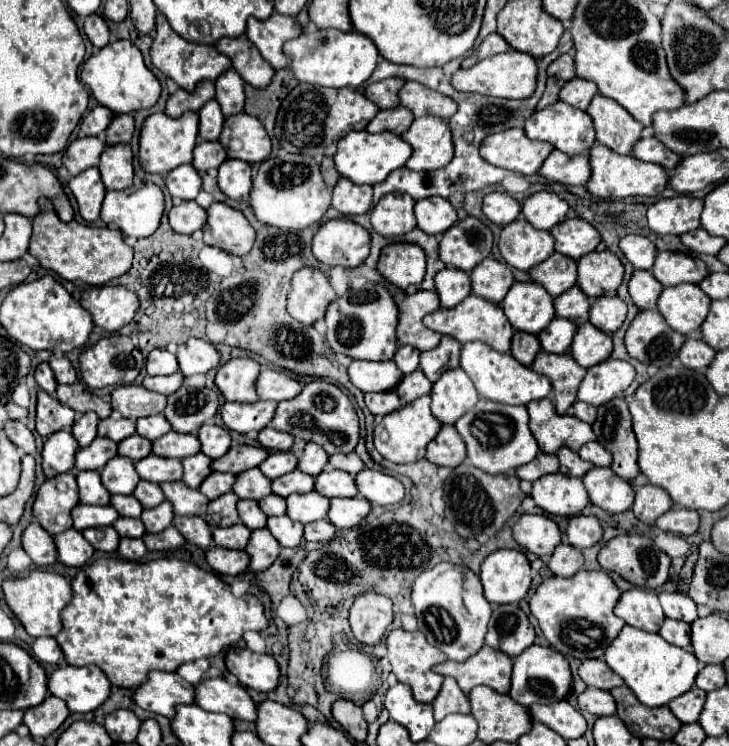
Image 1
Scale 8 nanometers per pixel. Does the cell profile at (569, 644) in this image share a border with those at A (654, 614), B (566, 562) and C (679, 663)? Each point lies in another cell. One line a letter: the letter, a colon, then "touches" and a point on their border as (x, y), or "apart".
A: touches (615, 612)
B: touches (567, 576)
C: touches (611, 641)

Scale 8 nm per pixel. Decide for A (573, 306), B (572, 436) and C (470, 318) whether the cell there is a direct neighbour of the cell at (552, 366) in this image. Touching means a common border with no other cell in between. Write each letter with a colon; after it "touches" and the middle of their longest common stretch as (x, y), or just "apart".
A: apart
B: touches (555, 408)
C: apart

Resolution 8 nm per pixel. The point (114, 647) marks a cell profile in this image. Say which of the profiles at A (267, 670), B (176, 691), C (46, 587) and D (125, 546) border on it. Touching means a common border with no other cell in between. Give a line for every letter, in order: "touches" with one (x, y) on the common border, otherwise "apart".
A: touches (232, 647)
B: touches (154, 671)
C: touches (65, 607)
D: touches (125, 558)

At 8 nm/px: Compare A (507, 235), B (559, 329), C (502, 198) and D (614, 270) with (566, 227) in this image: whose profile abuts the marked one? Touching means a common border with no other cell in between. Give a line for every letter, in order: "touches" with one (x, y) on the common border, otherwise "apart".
A: touches (553, 239)
B: apart
C: apart
D: touches (585, 254)

